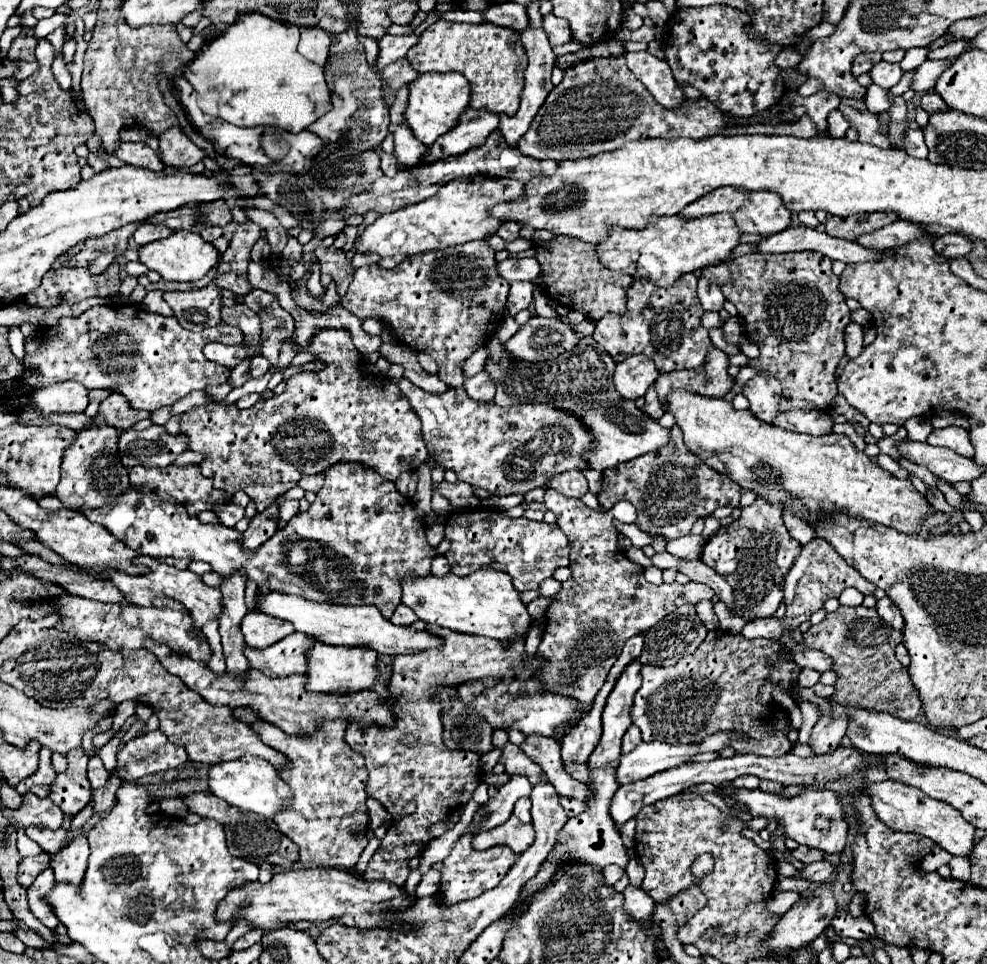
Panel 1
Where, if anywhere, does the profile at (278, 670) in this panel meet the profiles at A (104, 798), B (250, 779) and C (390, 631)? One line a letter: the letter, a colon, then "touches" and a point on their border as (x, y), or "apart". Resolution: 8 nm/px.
A: apart
B: apart
C: touches (309, 635)

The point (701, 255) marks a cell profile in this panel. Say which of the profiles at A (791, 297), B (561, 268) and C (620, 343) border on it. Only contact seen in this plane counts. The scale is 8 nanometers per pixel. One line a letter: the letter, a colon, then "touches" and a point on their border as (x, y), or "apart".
A: touches (715, 264)
B: touches (613, 270)
C: touches (660, 285)

